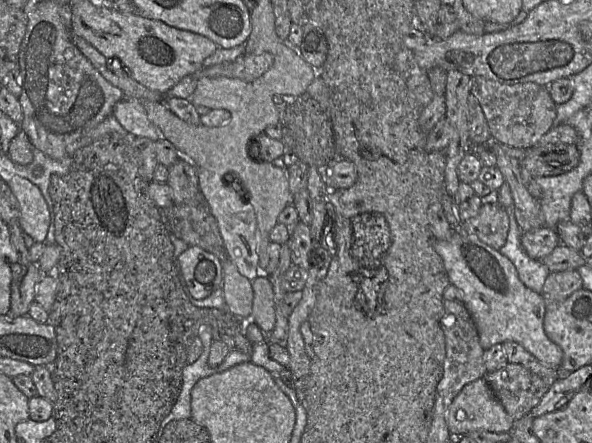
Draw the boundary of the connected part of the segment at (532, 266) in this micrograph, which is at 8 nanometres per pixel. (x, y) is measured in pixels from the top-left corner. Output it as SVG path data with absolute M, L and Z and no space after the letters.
M512 206L504 207L510 221L507 240L498 251L515 266L521 282L529 289L541 294L550 271L546 265L528 256L521 245L522 230L517 224Z

